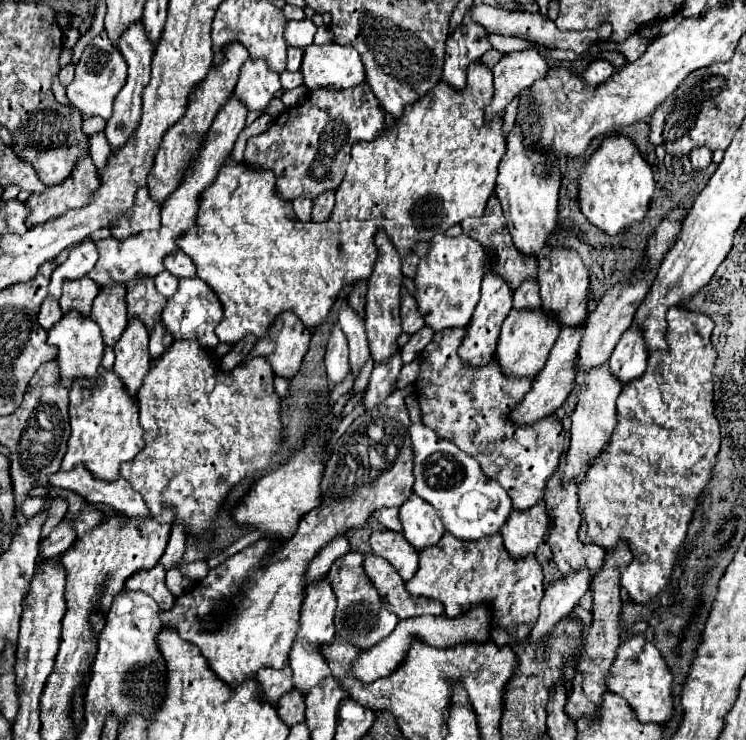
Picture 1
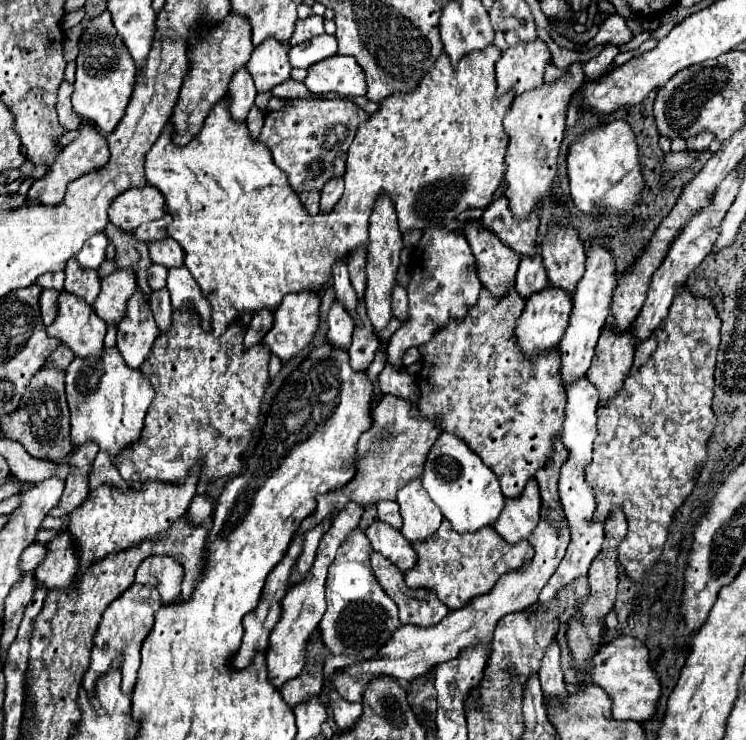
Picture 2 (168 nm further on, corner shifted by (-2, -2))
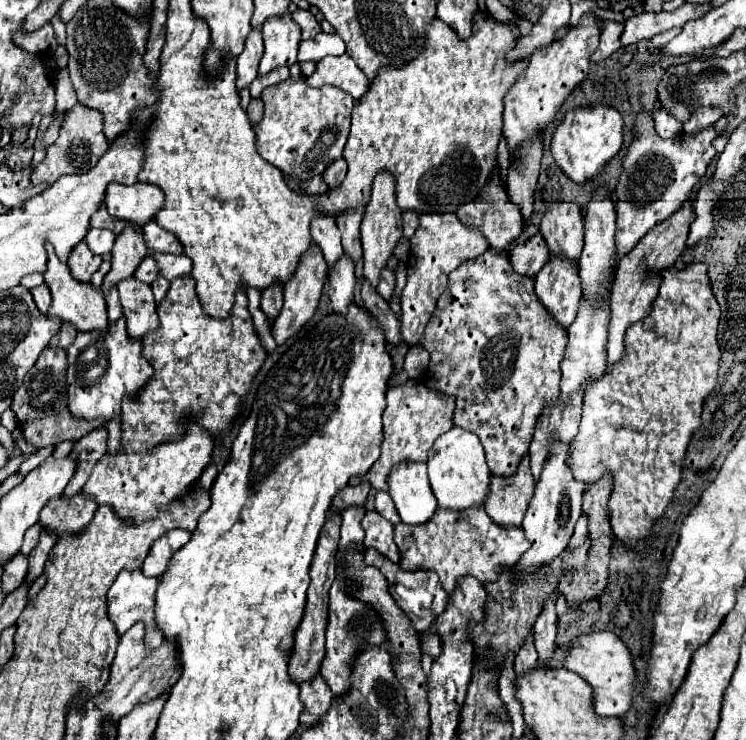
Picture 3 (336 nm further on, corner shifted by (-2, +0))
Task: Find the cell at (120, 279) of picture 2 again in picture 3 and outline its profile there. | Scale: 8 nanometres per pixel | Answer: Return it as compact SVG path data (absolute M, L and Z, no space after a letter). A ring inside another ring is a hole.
M129 224L115 240L111 270L103 280L101 292L107 294L115 284L131 278L135 268L145 258L145 254L147 254L147 248L145 248L145 242L143 242L141 228L135 226L135 224Z

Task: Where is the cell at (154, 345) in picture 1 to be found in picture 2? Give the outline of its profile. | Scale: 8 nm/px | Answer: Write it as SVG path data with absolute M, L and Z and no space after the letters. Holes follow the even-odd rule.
M165 288L153 292L151 298L149 298L149 304L151 304L155 322L161 328L161 332L167 330L169 322L171 322L171 312L173 312L173 306L171 306L171 300L169 300L169 292Z

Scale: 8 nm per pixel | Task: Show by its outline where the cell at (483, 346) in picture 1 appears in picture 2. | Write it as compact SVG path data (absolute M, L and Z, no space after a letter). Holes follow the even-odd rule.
M467 220L465 238L477 260L483 286L491 294L503 296L509 288L513 288L513 278L521 256L515 250L507 248L497 238L497 234L485 228L479 220Z

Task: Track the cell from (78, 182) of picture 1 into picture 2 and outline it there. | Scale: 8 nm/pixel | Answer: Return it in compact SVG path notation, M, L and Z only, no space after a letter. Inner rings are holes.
M81 124L81 126L79 126L79 136L77 136L71 144L67 144L67 146L57 154L57 158L55 158L55 162L51 164L49 172L47 172L41 180L33 182L33 186L29 188L29 194L27 194L27 196L29 196L29 198L39 198L41 204L55 206L55 204L59 204L59 202L63 200L65 188L67 188L67 184L69 184L71 180L77 180L77 178L81 178L83 174L89 174L91 170L103 168L103 166L107 164L107 160L109 160L109 146L107 146L105 136L99 134L95 126Z

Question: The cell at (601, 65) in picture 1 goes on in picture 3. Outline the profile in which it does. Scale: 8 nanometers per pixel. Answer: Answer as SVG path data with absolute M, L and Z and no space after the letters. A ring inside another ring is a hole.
M607 20L601 28L601 42L599 42L599 48L595 50L595 54L591 56L593 62L601 62L605 58L609 58L613 52L617 52L621 48L621 42L619 42L619 36L623 32L623 26L617 24L617 22L611 22Z

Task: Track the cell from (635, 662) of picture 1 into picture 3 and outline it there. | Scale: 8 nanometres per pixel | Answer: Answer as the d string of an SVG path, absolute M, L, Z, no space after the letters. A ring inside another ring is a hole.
M591 632L575 640L567 652L563 666L571 672L577 672L593 688L593 710L599 716L625 716L633 706L633 688L637 684L637 672L633 666L633 654L625 642L609 632Z

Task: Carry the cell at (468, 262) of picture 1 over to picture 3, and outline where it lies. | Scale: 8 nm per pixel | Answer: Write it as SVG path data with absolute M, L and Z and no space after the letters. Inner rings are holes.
M421 214L419 220L421 224L411 238L411 254L407 260L407 284L401 292L401 336L409 346L421 342L425 326L433 316L437 298L447 286L447 274L459 264L481 256L489 248L487 240L473 228L463 226L455 214Z

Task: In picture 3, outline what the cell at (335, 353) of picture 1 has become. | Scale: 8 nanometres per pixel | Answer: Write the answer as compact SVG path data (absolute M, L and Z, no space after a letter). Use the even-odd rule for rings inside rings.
M343 256L333 272L329 272L329 298L335 314L349 312L349 306L353 304L353 288L355 288L355 274L353 274L353 262Z

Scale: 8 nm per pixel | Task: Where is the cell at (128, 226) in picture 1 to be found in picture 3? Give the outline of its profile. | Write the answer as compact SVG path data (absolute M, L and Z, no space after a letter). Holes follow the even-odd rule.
M137 182L133 186L109 184L105 194L105 208L113 218L127 220L131 224L143 226L155 218L155 214L163 208L161 188L155 184Z

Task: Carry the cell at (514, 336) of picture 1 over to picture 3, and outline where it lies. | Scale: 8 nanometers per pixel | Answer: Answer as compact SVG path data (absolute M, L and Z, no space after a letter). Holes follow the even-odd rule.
M551 256L535 276L535 296L559 326L569 328L577 316L581 300L577 264L565 256Z

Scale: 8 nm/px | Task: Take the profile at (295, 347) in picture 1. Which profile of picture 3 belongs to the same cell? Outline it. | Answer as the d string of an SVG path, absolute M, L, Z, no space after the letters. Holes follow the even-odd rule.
M311 244L311 248L301 256L299 268L295 270L293 278L283 286L283 296L285 296L285 304L281 308L281 314L273 320L273 338L279 346L283 346L289 338L293 338L317 312L317 304L321 298L321 290L323 284L327 280L327 262L321 256L321 250L317 248L317 244Z

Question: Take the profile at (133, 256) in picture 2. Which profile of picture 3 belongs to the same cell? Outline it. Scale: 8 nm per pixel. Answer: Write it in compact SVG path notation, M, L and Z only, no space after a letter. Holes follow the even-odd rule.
M101 206L101 210L91 216L91 228L109 228L115 232L115 236L119 236L119 232L125 230L125 226L127 226L125 220L117 220L117 218L109 216L105 206Z

